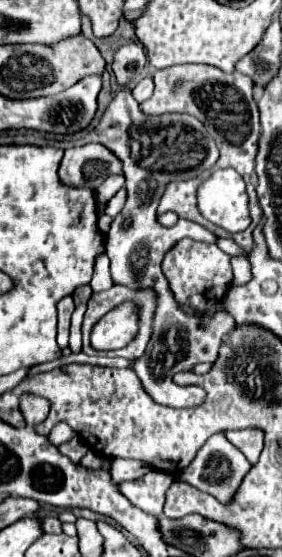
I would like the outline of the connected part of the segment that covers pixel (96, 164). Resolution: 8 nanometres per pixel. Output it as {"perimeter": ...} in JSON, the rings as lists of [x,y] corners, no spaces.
{"perimeter":[[[103,144],[67,148],[59,166],[59,178],[67,186],[99,188],[111,174],[123,174],[123,162]]]}

